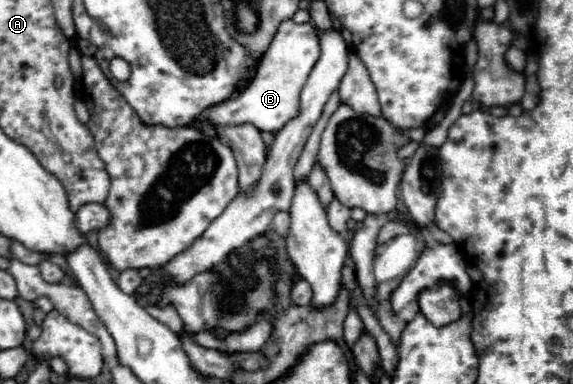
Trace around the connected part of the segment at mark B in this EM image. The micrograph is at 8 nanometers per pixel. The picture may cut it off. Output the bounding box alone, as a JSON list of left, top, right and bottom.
[199,19,319,133]

